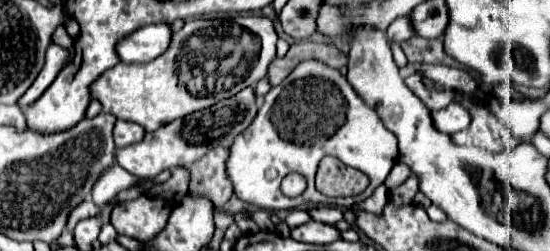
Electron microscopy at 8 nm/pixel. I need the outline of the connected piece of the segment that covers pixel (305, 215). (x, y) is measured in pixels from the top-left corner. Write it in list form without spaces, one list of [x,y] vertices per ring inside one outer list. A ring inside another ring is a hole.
[[[297,208],[297,210],[291,210],[291,212],[289,212],[289,216],[285,218],[285,222],[287,222],[291,228],[295,228],[295,226],[301,226],[301,224],[305,224],[305,222],[309,222],[309,220],[311,220],[309,212],[307,212],[307,210],[301,210],[301,208]]]

